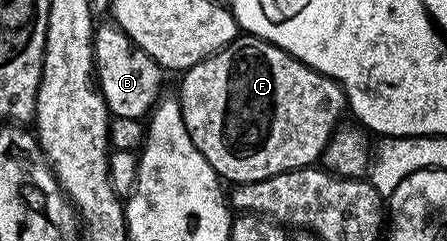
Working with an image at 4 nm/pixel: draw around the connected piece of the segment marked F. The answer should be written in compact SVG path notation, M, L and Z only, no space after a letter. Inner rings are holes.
M253 36L235 38L223 50L185 71L181 78L184 128L188 128L192 144L200 148L204 160L212 164L219 179L230 184L264 180L280 172L315 165L330 143L330 137L339 129L342 113L345 115L348 110L346 94L339 82L317 74L279 46Z

